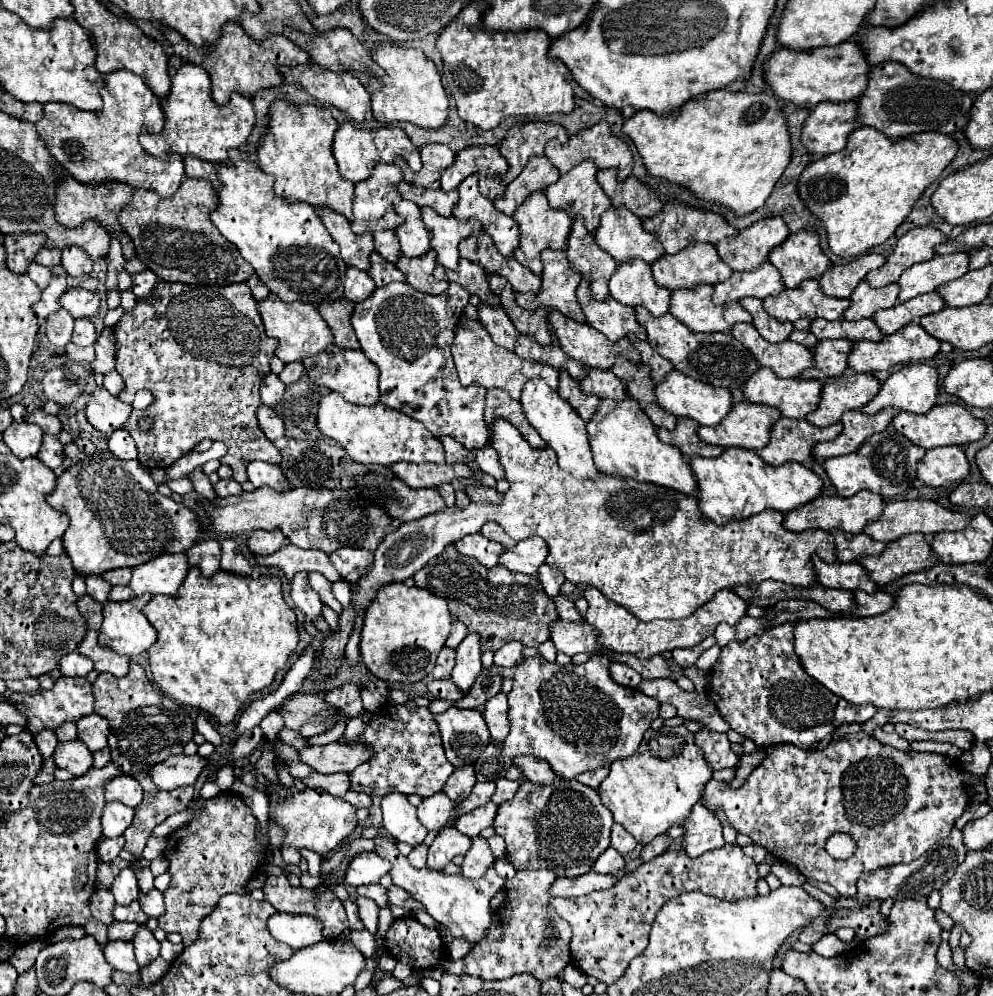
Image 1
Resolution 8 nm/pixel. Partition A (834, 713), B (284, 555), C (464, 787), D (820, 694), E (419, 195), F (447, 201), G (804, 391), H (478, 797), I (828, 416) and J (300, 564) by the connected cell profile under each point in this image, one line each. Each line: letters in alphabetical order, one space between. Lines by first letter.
A D
B J
C
E F
G
H
I

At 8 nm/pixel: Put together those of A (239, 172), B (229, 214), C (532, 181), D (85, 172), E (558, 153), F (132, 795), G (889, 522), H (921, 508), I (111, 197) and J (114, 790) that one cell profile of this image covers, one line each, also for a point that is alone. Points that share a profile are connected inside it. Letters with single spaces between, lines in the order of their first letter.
A B
C
D
E
F J
G H
I

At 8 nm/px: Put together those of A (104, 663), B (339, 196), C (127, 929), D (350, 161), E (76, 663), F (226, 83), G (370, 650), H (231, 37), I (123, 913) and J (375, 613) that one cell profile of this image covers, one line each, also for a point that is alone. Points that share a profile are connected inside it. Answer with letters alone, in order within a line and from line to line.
A
B
C
D
E
F H
G J
I

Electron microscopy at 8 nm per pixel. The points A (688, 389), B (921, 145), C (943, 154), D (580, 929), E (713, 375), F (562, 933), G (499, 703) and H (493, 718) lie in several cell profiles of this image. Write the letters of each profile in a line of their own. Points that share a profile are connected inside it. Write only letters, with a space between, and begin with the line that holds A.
A
B C
D
E
F
G H

